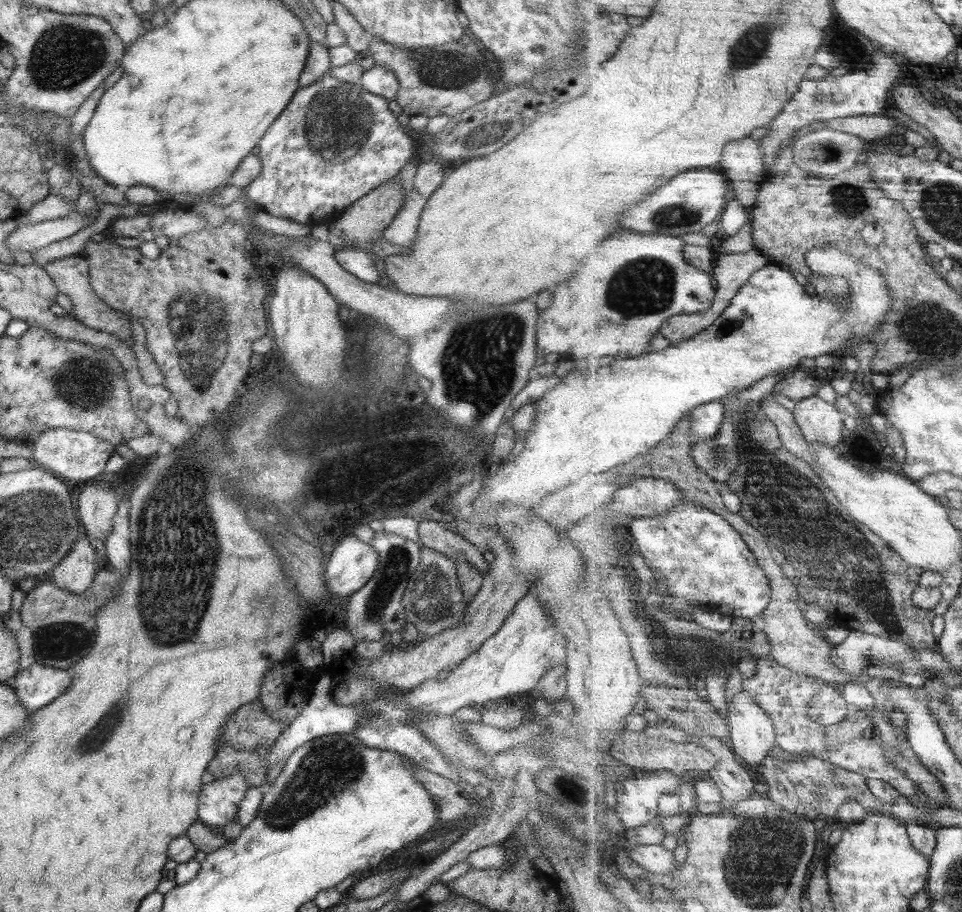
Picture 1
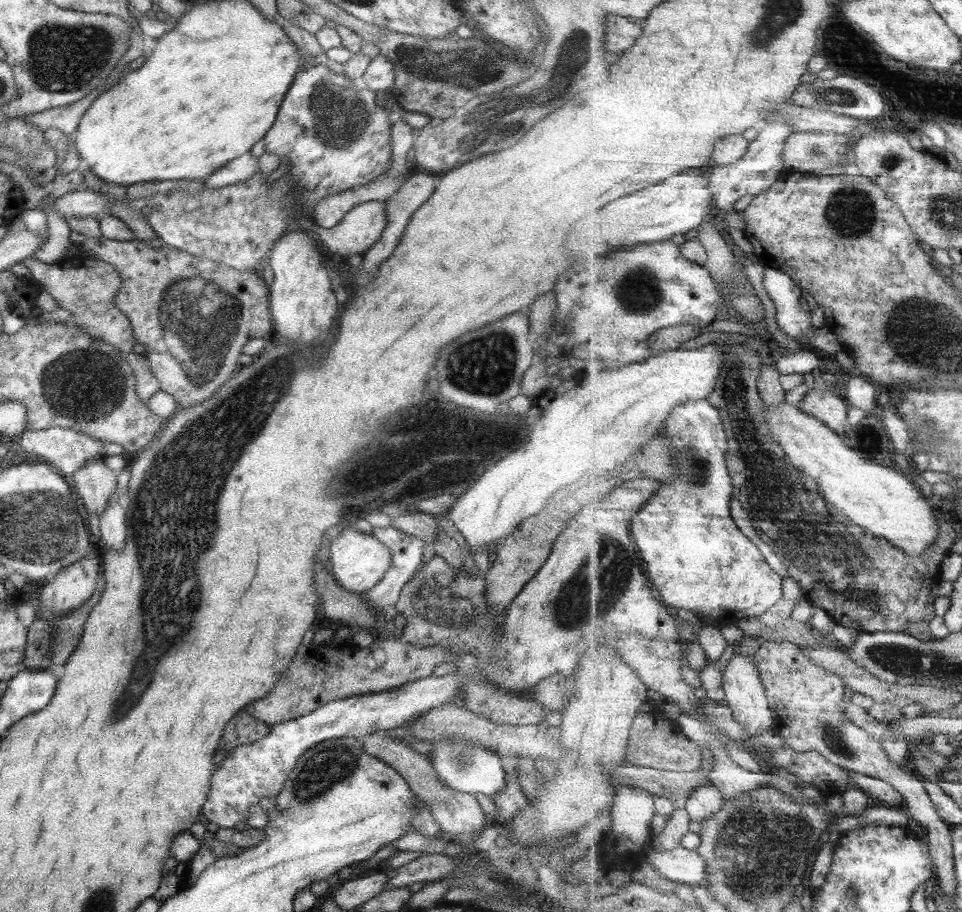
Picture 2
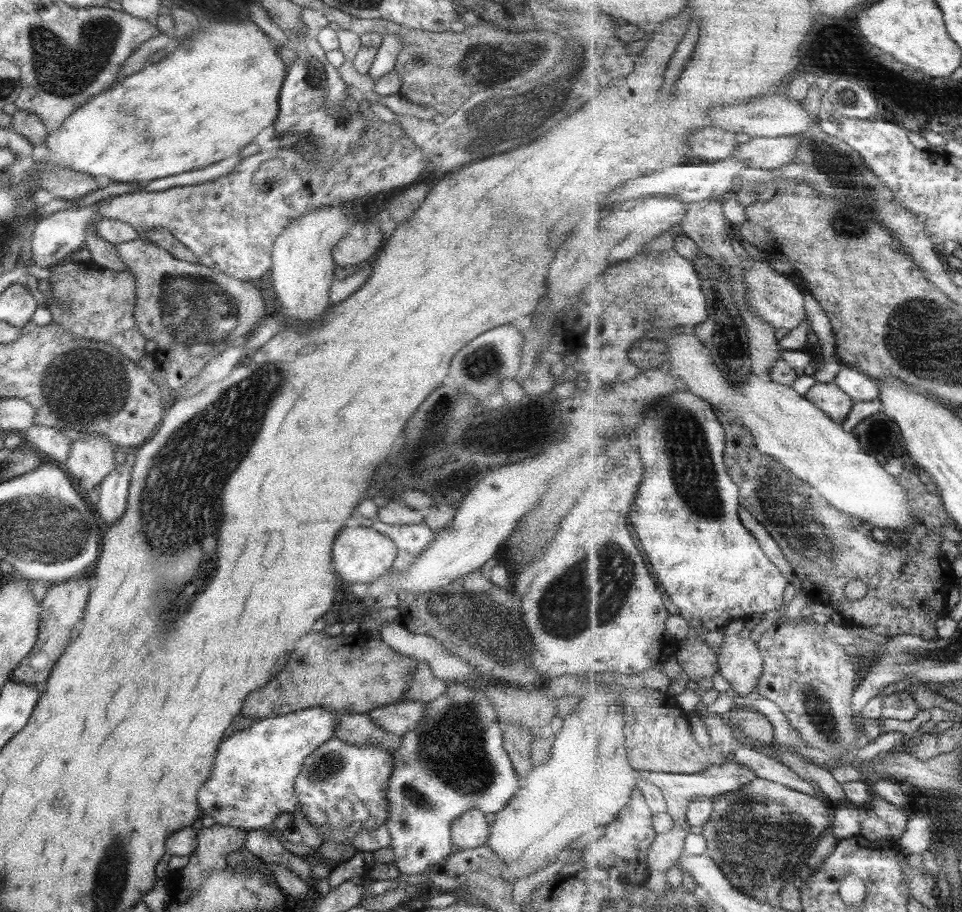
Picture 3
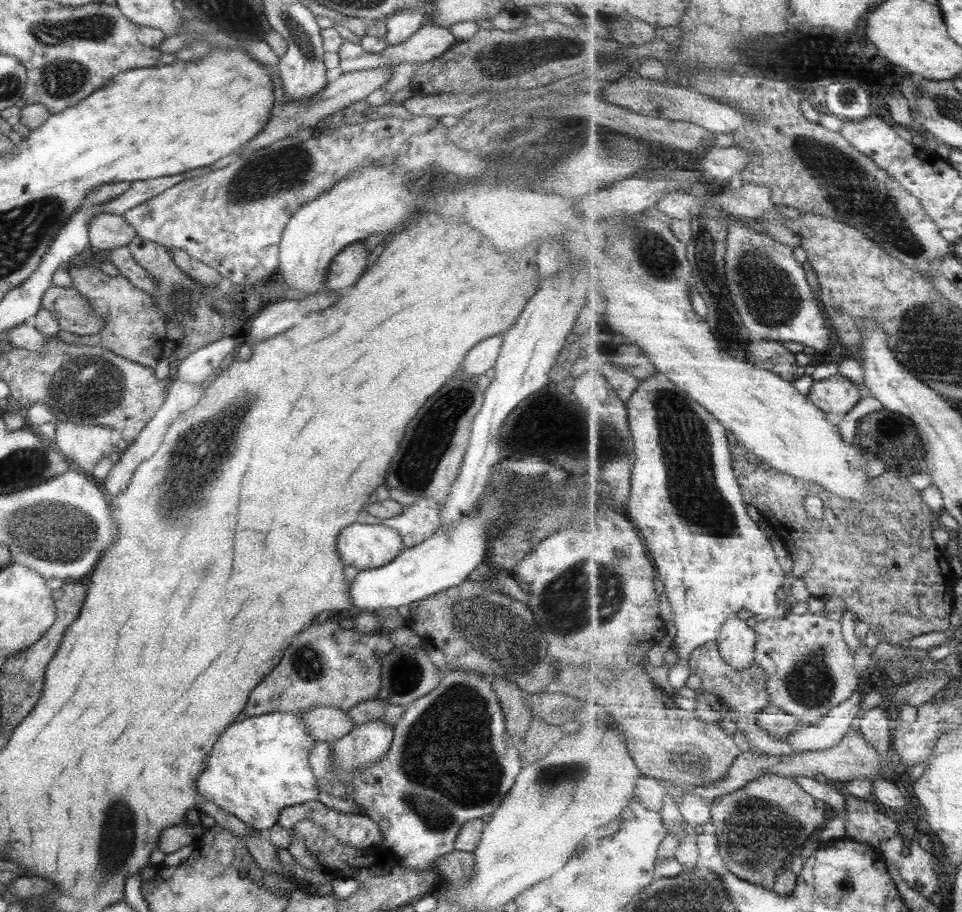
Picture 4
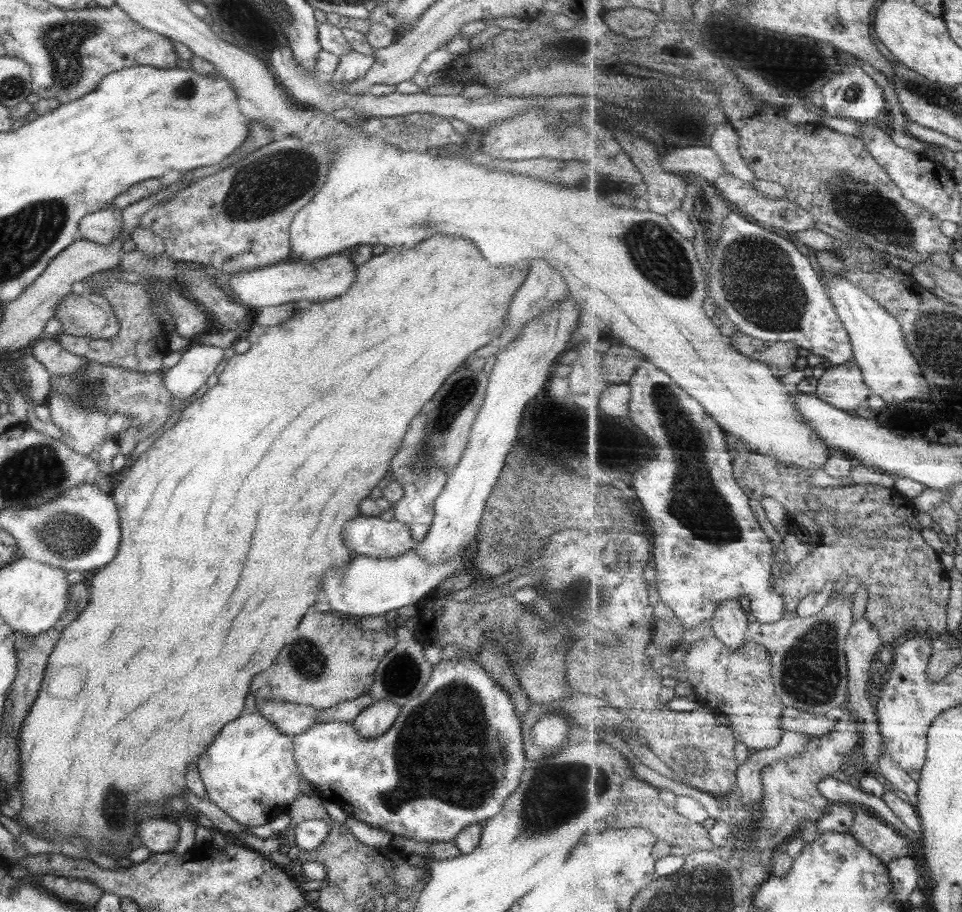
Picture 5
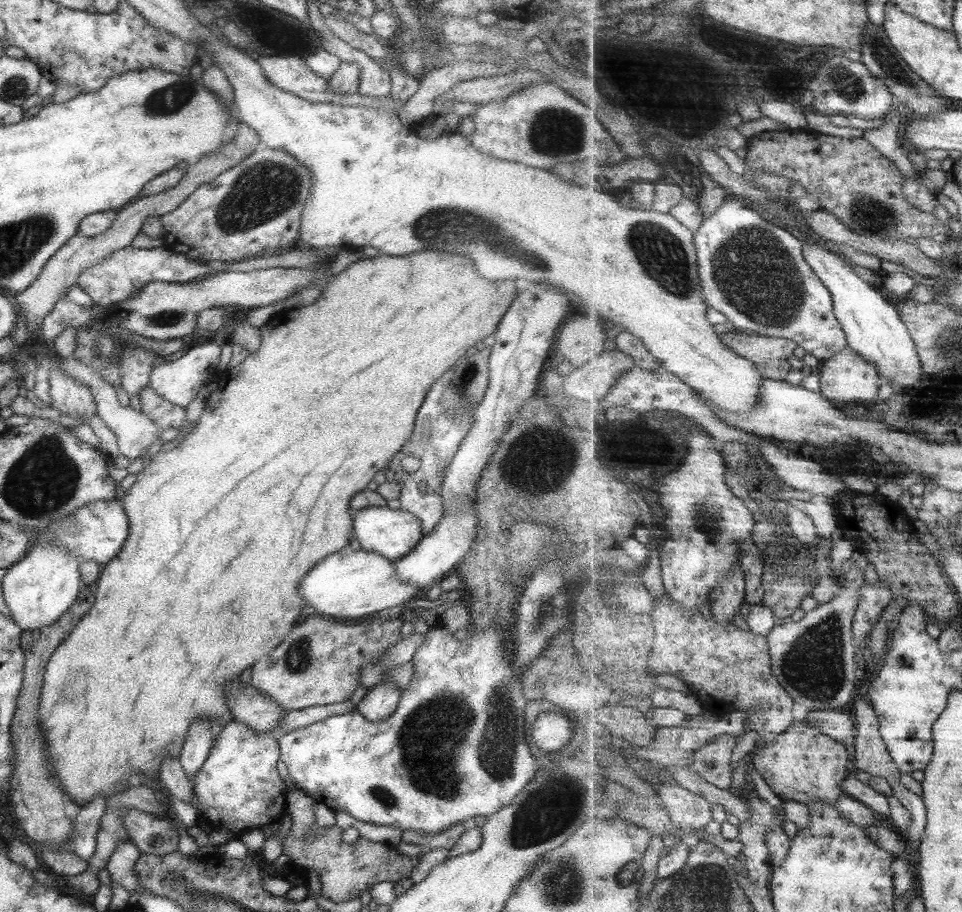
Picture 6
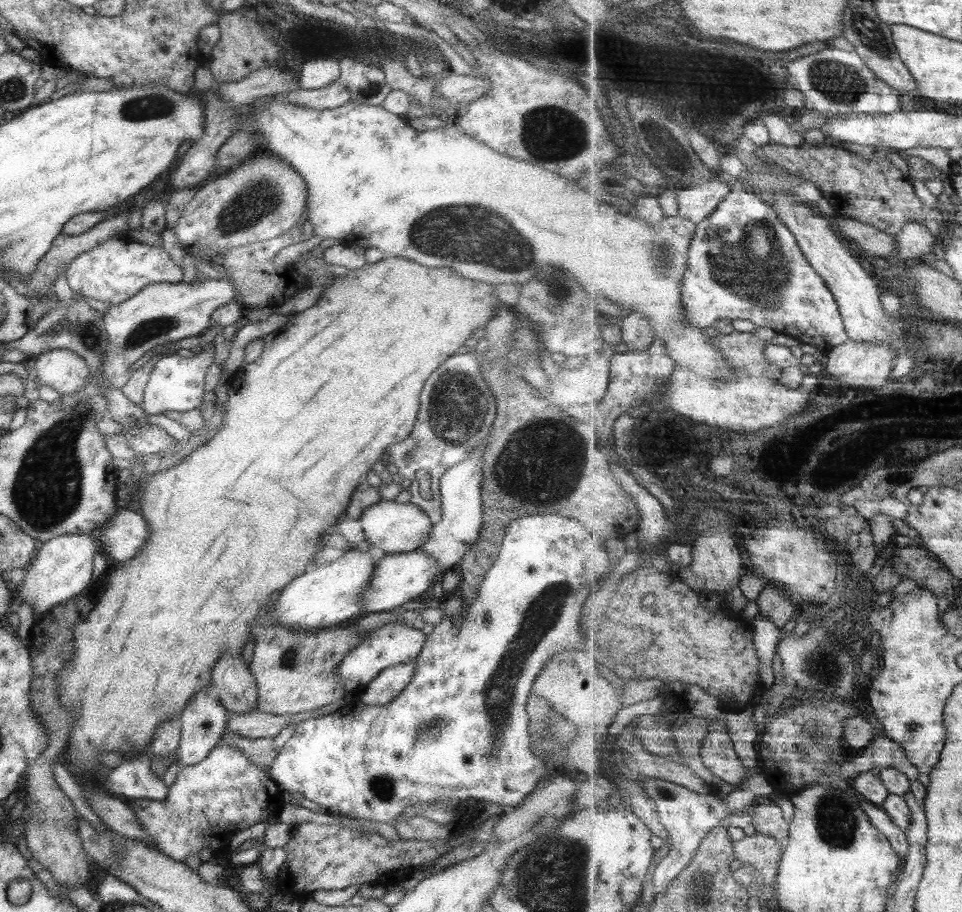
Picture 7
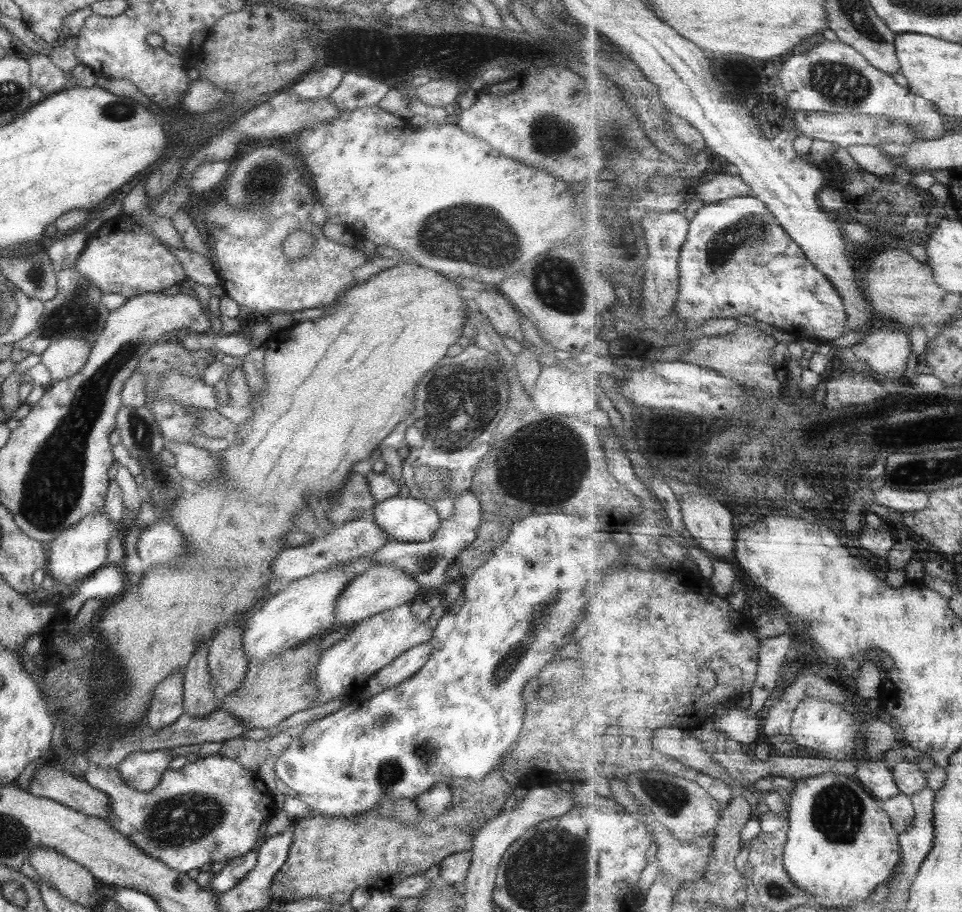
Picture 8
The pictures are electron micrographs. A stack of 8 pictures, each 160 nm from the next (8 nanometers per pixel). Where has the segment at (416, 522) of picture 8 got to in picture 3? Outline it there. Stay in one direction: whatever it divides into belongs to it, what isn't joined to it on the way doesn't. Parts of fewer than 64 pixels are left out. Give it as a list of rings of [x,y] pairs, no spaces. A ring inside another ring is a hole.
[[[342,527],[331,545],[330,567],[343,588],[352,584],[371,584],[379,579],[392,565],[396,555],[395,545],[371,527]]]

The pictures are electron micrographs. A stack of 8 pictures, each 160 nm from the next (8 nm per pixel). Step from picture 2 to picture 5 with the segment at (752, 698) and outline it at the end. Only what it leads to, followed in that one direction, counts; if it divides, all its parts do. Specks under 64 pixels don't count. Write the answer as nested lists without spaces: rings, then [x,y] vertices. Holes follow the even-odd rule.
[[[737,599],[726,600],[716,610],[716,615],[710,620],[714,635],[727,644],[729,648],[741,648],[748,638],[746,630],[752,621],[750,611],[741,608]]]

